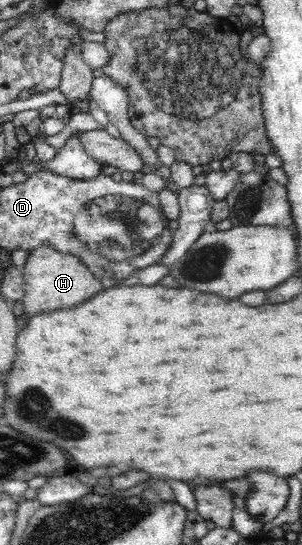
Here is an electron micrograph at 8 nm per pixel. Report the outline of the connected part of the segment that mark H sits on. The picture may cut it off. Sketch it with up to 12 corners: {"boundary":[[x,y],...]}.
{"boundary":[[41,245],[26,255],[29,316],[77,306],[103,290],[73,254]]}

